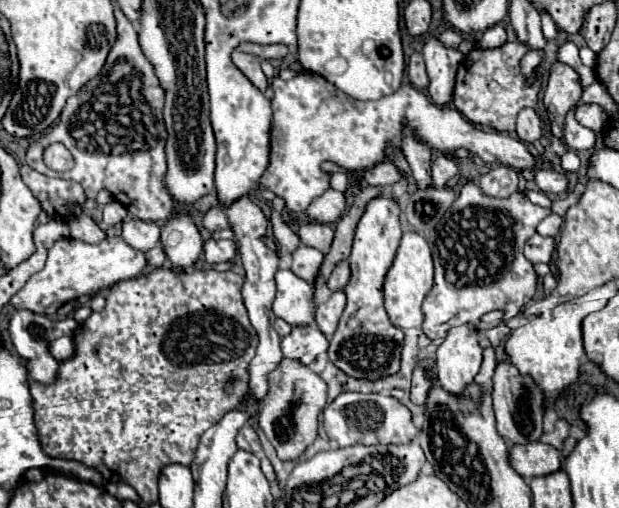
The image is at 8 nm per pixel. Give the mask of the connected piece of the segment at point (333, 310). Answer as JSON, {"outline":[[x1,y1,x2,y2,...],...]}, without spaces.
{"outline":[[342,290,332,292,332,296,326,302,316,304,316,324,326,336,334,334,344,306,346,306,346,294]]}

